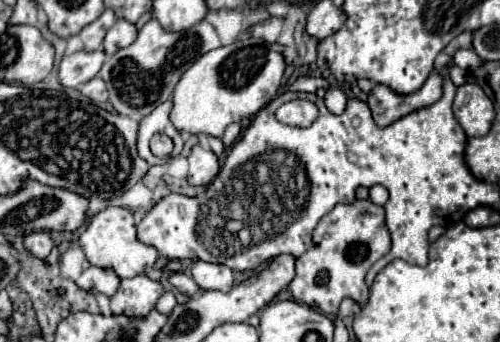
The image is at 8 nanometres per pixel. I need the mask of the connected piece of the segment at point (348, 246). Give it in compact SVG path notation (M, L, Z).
M369 199L353 201L351 205L339 203L331 213L327 213L319 221L317 229L313 231L313 245L311 245L309 251L305 251L297 259L297 275L295 275L293 283L289 285L289 289L293 291L295 301L307 303L309 307L315 307L315 309L319 309L323 313L337 313L339 305L341 305L341 301L345 297L351 297L359 307L363 307L367 303L367 297L369 297L369 287L365 285L365 273L389 249L391 249L391 235L387 233L385 209L381 205L375 205Z

